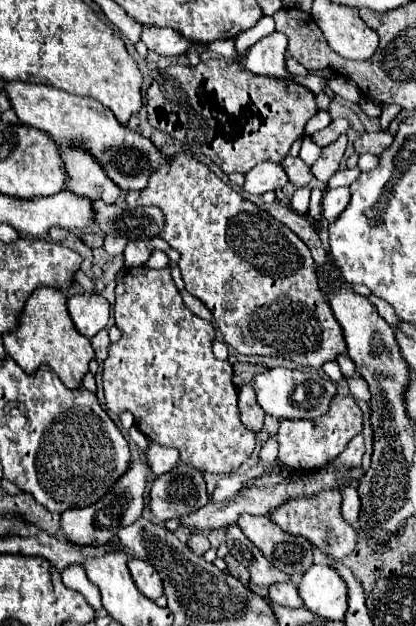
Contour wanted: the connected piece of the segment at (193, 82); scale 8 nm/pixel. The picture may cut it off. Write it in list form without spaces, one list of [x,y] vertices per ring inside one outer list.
[[[208,59],[198,63],[198,67],[168,67],[160,79],[156,79],[148,89],[148,121],[152,127],[178,139],[188,151],[208,155],[216,165],[226,163],[226,175],[240,171],[248,173],[260,161],[280,163],[296,139],[304,135],[306,123],[318,113],[316,97],[304,85],[292,79],[272,79],[262,75],[252,75],[250,71],[238,67],[234,61]]]

